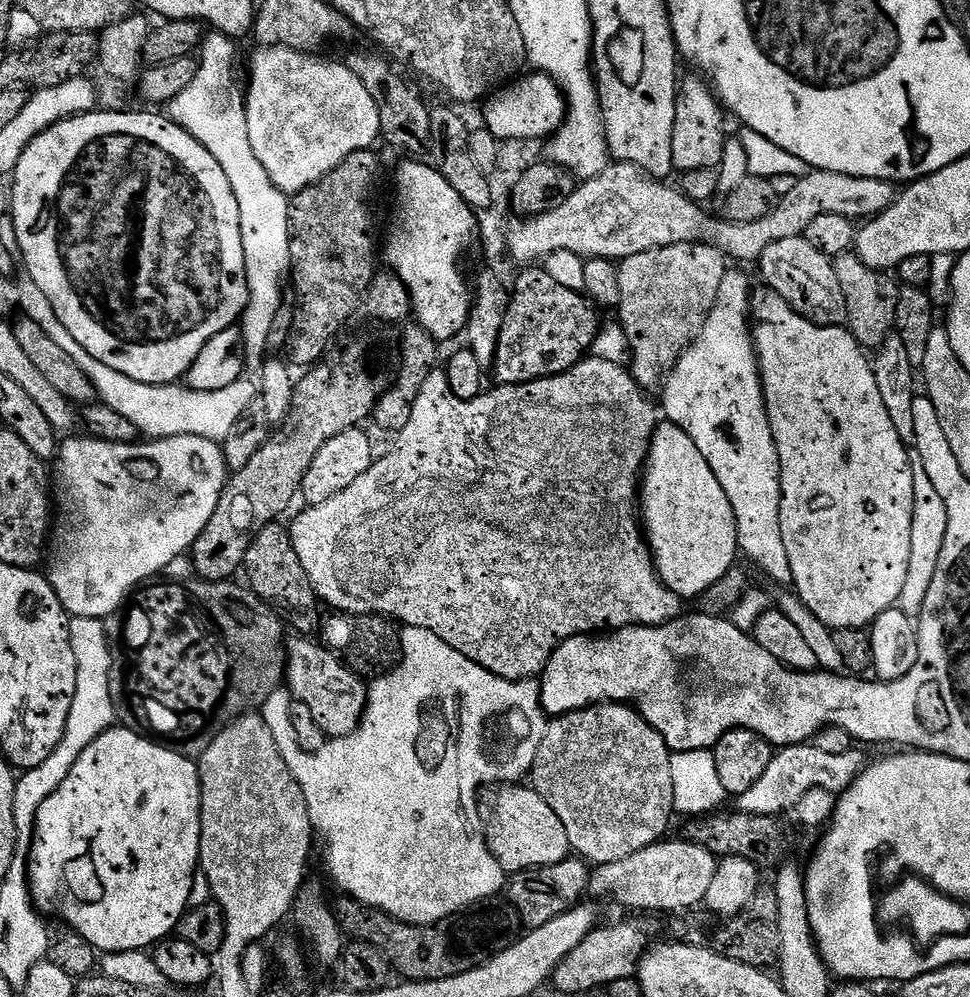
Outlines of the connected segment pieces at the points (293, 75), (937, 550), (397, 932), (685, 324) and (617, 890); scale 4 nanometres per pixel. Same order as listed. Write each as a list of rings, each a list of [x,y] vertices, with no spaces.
[[[284,45],[262,46],[258,50],[252,58],[250,84],[245,93],[247,129],[251,149],[266,167],[267,176],[285,195],[296,195],[317,184],[350,154],[371,149],[375,140],[381,137],[381,114],[377,103],[345,63],[328,62],[313,53]]]
[[[914,450],[908,457],[912,463],[914,474],[914,518],[910,526],[910,567],[906,570],[906,582],[902,585],[902,594],[898,607],[902,614],[913,618],[919,617],[922,602],[926,602],[926,593],[934,582],[934,574],[938,571],[938,558],[942,558],[942,542],[946,542],[946,502],[938,495],[938,490],[930,482],[926,474],[926,466],[922,466],[922,458]]]
[[[344,894],[339,898],[341,900],[335,902],[334,911],[345,937],[352,942],[373,944],[388,959],[388,964],[391,966],[393,973],[405,981],[448,978],[454,974],[462,974],[471,968],[482,966],[486,962],[490,962],[490,958],[502,954],[502,950],[511,946],[512,941],[517,939],[522,932],[519,912],[508,898],[489,898],[475,909],[475,912],[477,911],[476,916],[468,916],[472,914],[449,916],[443,926],[403,924],[400,920],[387,916],[380,908],[372,908],[369,904],[363,904],[361,900],[355,900],[350,895]]]
[[[675,244],[634,254],[619,261],[618,323],[626,330],[630,371],[638,386],[659,389],[682,354],[698,338],[718,298],[726,257],[711,244]]]
[[[686,838],[680,840],[665,839],[663,842],[646,846],[637,853],[620,861],[601,864],[591,873],[588,892],[596,896],[613,896],[624,908],[637,908],[640,912],[668,912],[680,914],[685,910],[696,910],[704,904],[706,890],[710,890],[710,882],[714,882],[718,857],[710,850],[697,844],[691,844]]]

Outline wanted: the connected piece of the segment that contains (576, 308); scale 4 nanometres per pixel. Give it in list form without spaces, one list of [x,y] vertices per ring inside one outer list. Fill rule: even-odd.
[[[528,266],[521,272],[524,273],[517,278],[516,285],[510,288],[506,322],[502,322],[494,366],[490,369],[491,375],[496,375],[495,383],[500,386],[529,384],[547,376],[560,376],[563,372],[569,372],[591,353],[594,338],[602,327],[602,320],[596,317],[597,309],[587,296],[561,286],[556,279],[550,278],[542,266]]]

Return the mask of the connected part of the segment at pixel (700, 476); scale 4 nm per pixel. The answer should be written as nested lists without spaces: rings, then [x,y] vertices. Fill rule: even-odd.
[[[657,423],[642,469],[638,508],[656,572],[674,595],[699,597],[737,563],[736,519],[730,498],[686,430]]]

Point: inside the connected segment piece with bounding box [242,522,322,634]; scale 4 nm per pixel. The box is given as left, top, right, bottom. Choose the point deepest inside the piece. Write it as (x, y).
(275, 573)

